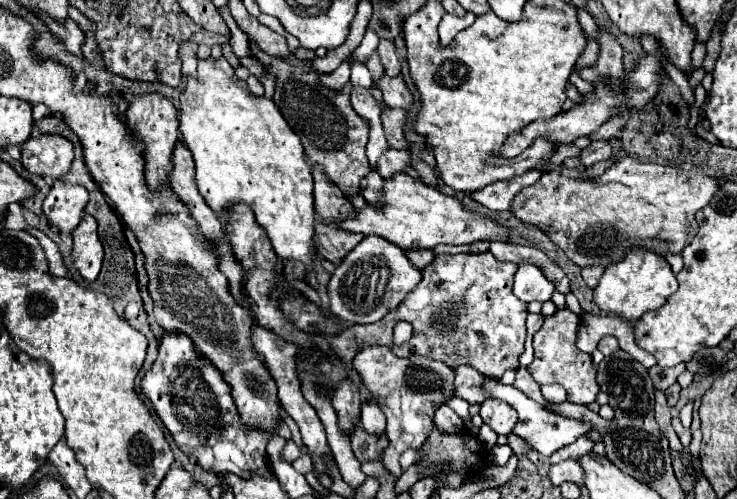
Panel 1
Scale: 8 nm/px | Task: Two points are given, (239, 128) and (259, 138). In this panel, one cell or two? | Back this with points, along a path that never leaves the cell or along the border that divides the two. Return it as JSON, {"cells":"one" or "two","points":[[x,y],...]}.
{"cells":"one","points":[[250,132]]}

